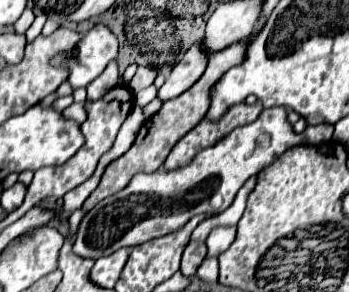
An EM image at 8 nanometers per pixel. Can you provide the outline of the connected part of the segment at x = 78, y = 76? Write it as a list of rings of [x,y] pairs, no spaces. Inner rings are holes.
[[[96,25],[82,37],[78,49],[74,49],[72,57],[66,61],[70,67],[70,85],[74,89],[86,87],[106,69],[106,65],[112,59],[116,59],[116,55],[118,39],[112,35],[108,27]]]

